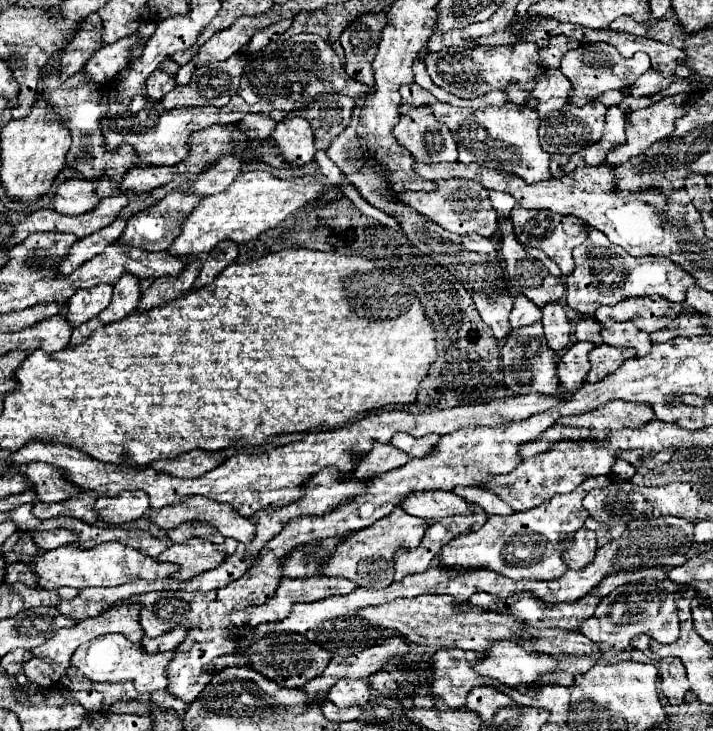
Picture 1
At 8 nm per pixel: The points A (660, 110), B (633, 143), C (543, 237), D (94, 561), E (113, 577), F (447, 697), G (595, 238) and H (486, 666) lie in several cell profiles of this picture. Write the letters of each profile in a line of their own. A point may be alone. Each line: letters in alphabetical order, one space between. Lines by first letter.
A B
C
D E
F
G
H

